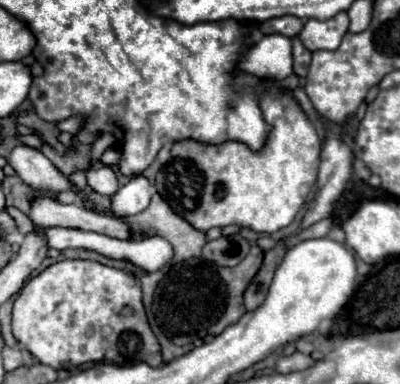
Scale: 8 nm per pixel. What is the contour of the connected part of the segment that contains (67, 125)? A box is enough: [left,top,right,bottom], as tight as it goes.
[57,116,83,134]

